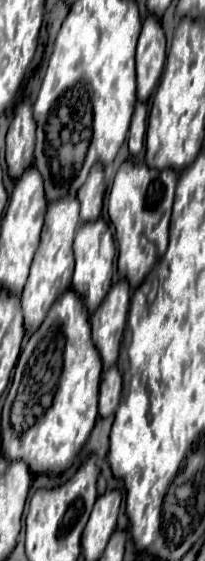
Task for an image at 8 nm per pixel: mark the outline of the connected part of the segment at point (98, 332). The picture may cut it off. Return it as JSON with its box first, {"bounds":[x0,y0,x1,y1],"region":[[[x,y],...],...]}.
{"bounds":[91,278,131,370],"region":[[[119,278],[103,298],[103,304],[99,304],[99,308],[91,314],[93,344],[101,354],[105,370],[117,362],[119,344],[129,310],[129,298],[131,288],[125,278]]]}

